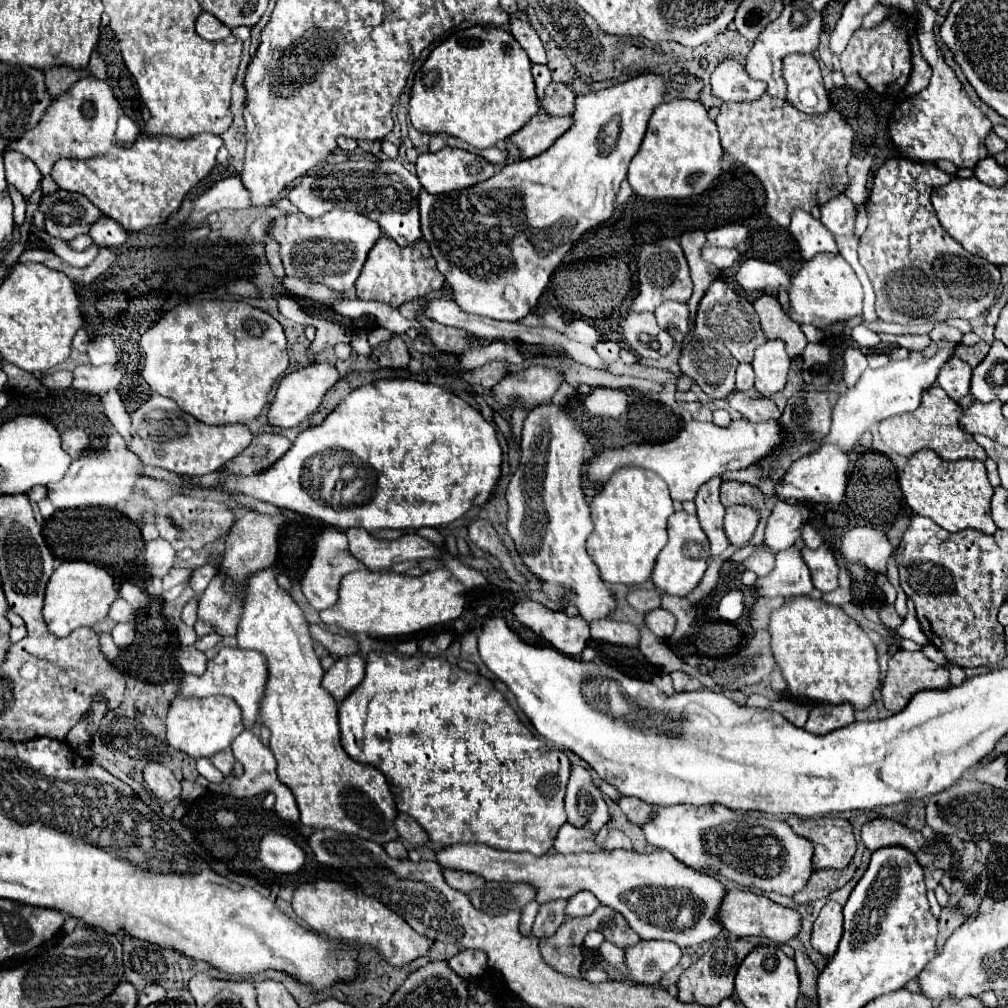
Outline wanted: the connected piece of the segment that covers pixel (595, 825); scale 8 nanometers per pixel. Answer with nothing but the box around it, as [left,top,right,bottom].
[565,766,609,834]

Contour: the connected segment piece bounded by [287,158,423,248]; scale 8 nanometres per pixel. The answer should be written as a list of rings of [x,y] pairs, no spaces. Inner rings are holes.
[[[361,160],[361,176],[357,172],[347,172],[345,166],[331,170],[317,170],[315,174],[303,176],[303,180],[289,192],[291,204],[295,204],[303,214],[315,218],[333,208],[355,210],[375,220],[383,234],[393,238],[401,248],[415,246],[421,238],[419,228],[419,178],[411,174],[397,160]]]

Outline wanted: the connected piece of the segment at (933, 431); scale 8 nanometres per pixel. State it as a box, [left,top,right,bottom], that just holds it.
[879,386,987,460]

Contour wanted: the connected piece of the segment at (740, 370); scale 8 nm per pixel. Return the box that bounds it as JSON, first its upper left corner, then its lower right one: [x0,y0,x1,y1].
[737,364,755,392]

